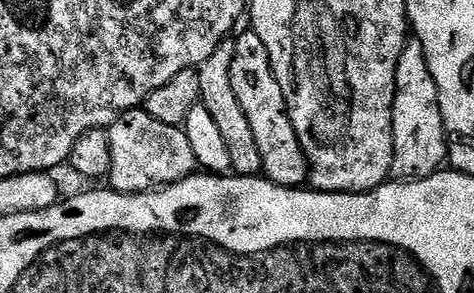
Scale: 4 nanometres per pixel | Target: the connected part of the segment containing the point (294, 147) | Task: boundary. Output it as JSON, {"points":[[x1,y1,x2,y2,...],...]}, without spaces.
{"points":[[247,29,246,34,240,34,234,42,234,59,230,69,232,89,236,92,236,100,240,100,240,108,244,108,244,116,248,116,248,124,252,124,252,132,256,132,262,174,278,186,305,187,310,177,310,165,300,148,300,140,296,140,292,120,286,111,284,92,280,92,280,84,272,72,268,48,264,48,264,40,256,36,254,29]]}

